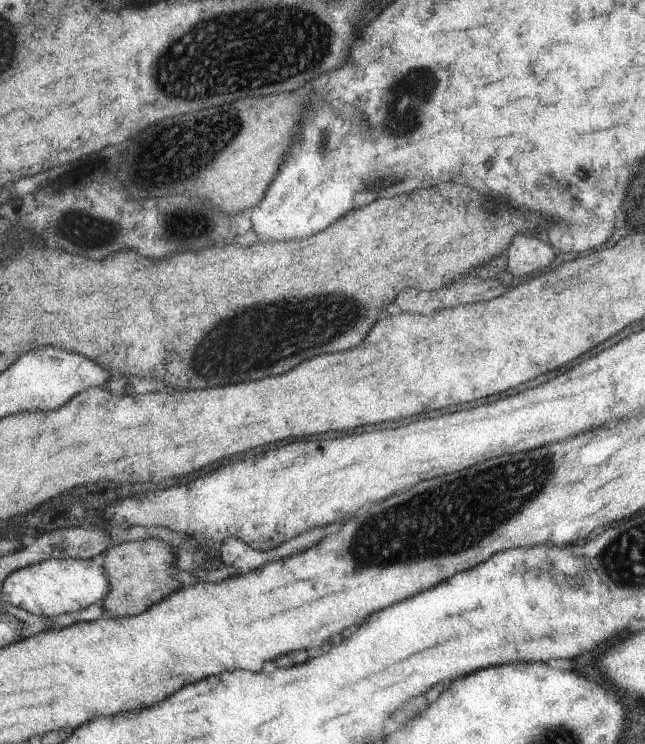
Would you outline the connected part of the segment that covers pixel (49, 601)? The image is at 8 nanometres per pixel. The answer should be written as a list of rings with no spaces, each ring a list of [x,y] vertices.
[[[49,558],[44,562],[15,570],[3,582],[2,600],[36,616],[54,618],[100,604],[110,592],[110,582],[102,565],[82,559]]]

